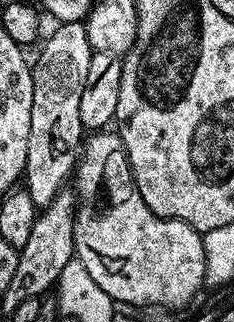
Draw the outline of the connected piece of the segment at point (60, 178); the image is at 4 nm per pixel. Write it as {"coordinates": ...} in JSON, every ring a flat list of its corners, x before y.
{"coordinates":[[58,23,50,36,45,36,41,44,42,52,38,60,33,60,32,117,28,134,28,157,24,174,25,190,30,192,32,201,39,207,49,207,51,201,67,186,66,178,71,178,80,158,80,148,84,143,84,128,80,121,80,93,84,93,84,81,88,81,88,61,92,54,85,26,79,23]]}

